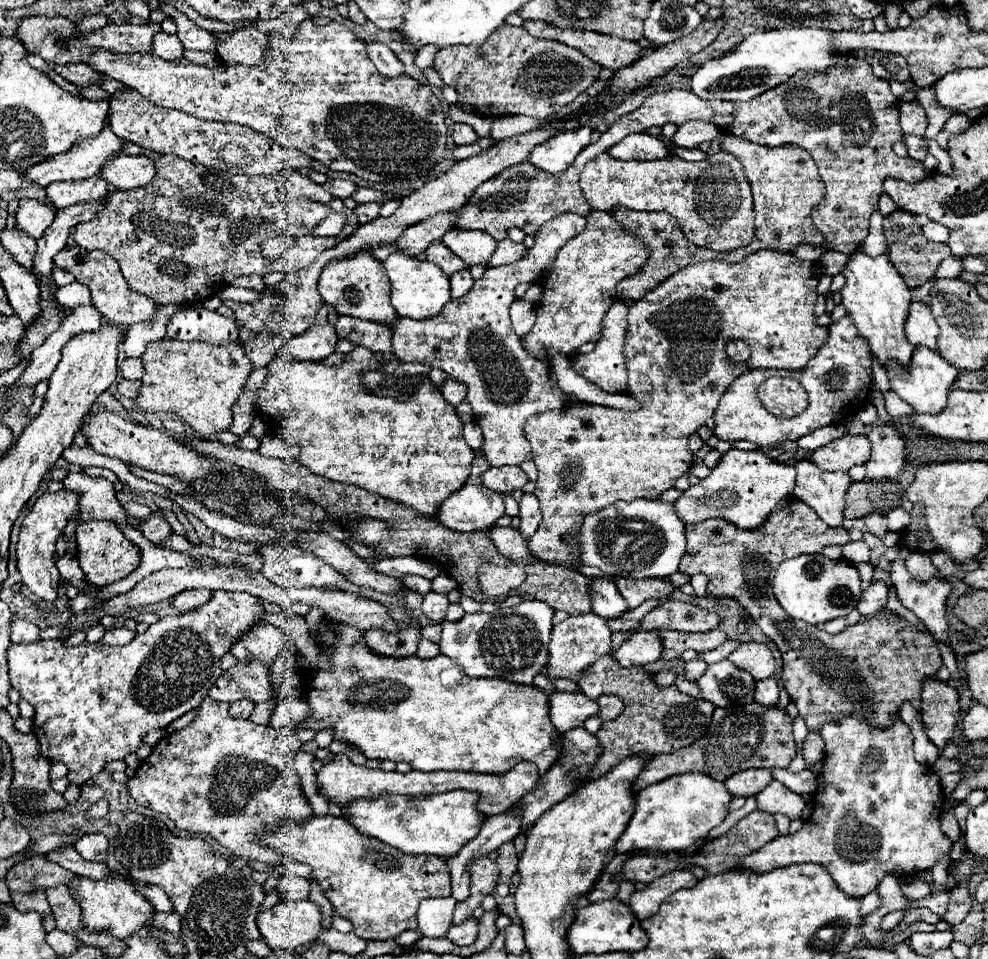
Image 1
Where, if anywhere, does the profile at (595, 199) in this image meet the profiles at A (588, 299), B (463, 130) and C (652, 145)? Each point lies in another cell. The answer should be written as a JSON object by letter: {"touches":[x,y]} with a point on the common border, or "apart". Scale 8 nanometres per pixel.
{"A":{"touches":[601,210]},"B":"apart","C":{"touches":[635,159]}}

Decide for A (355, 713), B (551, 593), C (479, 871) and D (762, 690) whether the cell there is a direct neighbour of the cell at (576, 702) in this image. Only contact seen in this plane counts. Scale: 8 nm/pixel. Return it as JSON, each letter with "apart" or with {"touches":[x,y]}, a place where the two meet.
{"A":{"touches":[550,719]},"B":"apart","C":"apart","D":"apart"}

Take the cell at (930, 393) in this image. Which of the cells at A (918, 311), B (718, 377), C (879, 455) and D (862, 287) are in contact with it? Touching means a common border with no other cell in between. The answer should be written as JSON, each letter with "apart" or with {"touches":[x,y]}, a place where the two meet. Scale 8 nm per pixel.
{"A":{"touches":[925,346]},"B":"apart","C":"apart","D":{"touches":[899,362]}}

